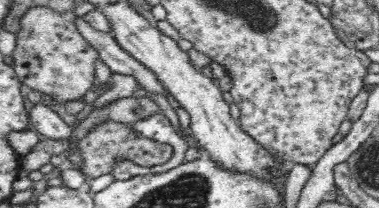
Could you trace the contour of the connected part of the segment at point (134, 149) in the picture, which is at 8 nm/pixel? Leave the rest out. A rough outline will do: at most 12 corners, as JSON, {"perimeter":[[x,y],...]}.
{"perimeter":[[102,119],[78,141],[87,179],[110,174],[118,159],[166,163],[168,144]]}

